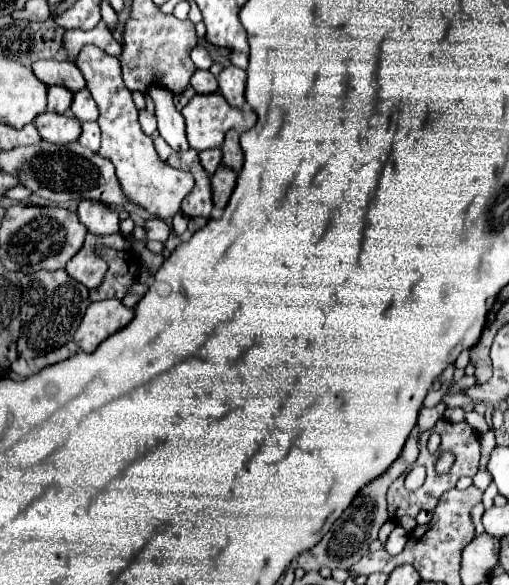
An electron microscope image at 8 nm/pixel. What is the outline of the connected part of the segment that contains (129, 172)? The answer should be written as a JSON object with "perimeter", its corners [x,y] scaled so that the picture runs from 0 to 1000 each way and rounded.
{"perimeter":[[[171,77],[159,87],[159,97],[151,104],[151,115],[159,118],[171,152],[179,156],[191,183],[194,183],[194,217],[198,217],[198,251],[194,265],[214,272],[230,289],[230,306],[238,313],[242,333],[285,354],[297,368],[312,374],[340,371],[360,337],[379,323],[379,299],[356,289],[344,289],[312,272],[301,238],[277,224],[277,214],[269,207],[269,183],[261,176],[257,156],[246,152],[242,132],[238,132],[238,108],[210,94],[206,87]]]}

